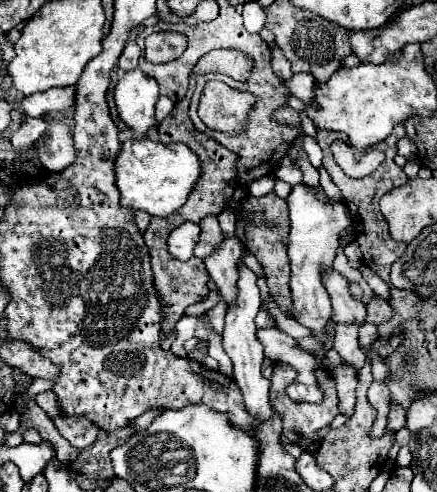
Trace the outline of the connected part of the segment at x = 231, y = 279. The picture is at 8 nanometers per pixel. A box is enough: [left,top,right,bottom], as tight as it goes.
[203,238,243,308]

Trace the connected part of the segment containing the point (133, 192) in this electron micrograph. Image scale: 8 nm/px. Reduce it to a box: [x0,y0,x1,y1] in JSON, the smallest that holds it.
[115,138,199,216]

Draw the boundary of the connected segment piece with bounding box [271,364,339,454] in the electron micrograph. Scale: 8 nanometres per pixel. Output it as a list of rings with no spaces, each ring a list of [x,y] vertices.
[[[275,364],[273,374],[271,374],[271,400],[273,400],[273,408],[281,416],[285,442],[297,442],[303,450],[309,450],[311,454],[315,454],[315,450],[319,448],[319,438],[317,438],[315,432],[319,428],[323,428],[323,426],[329,426],[331,420],[339,414],[337,412],[337,392],[335,392],[335,386],[331,386],[331,388],[327,386],[325,388],[327,400],[323,404],[309,404],[309,402],[291,400],[285,394],[285,388],[287,388],[287,384],[291,384],[295,380],[295,376],[297,376],[297,372],[291,366],[287,366],[287,364]]]

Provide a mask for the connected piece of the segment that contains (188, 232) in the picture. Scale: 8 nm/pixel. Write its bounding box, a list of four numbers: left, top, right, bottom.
[167,222,201,260]

